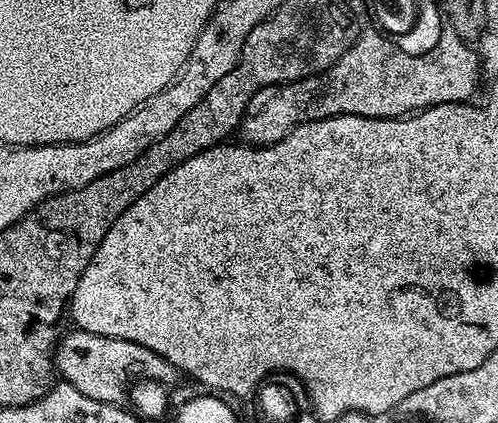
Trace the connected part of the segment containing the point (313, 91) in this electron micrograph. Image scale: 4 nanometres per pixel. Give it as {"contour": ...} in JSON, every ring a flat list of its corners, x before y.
{"contour":[[377,27,366,28,331,68,303,80,260,89,242,117,241,139,247,145,264,148,280,142,296,126,313,120,337,116,393,120,417,114,433,104,461,104,475,99,480,77,478,53,455,32,443,31,423,56,413,56,393,43,397,44]]}

